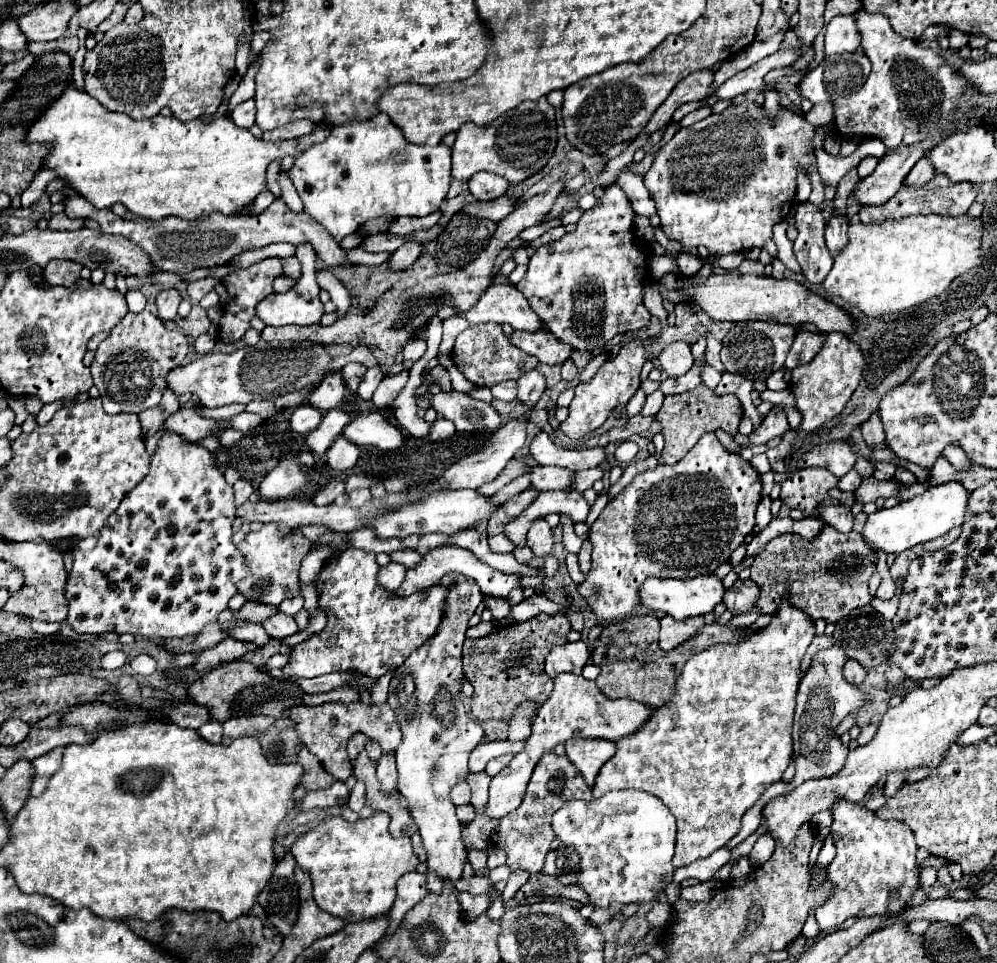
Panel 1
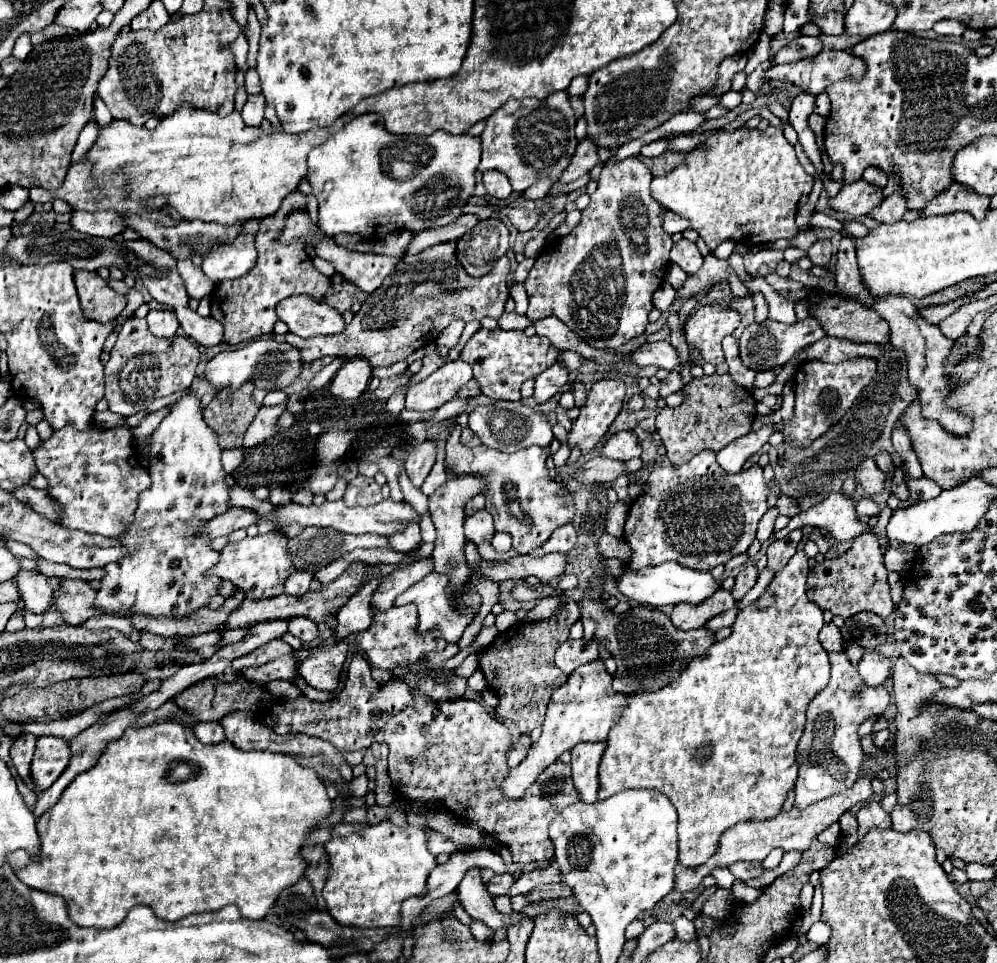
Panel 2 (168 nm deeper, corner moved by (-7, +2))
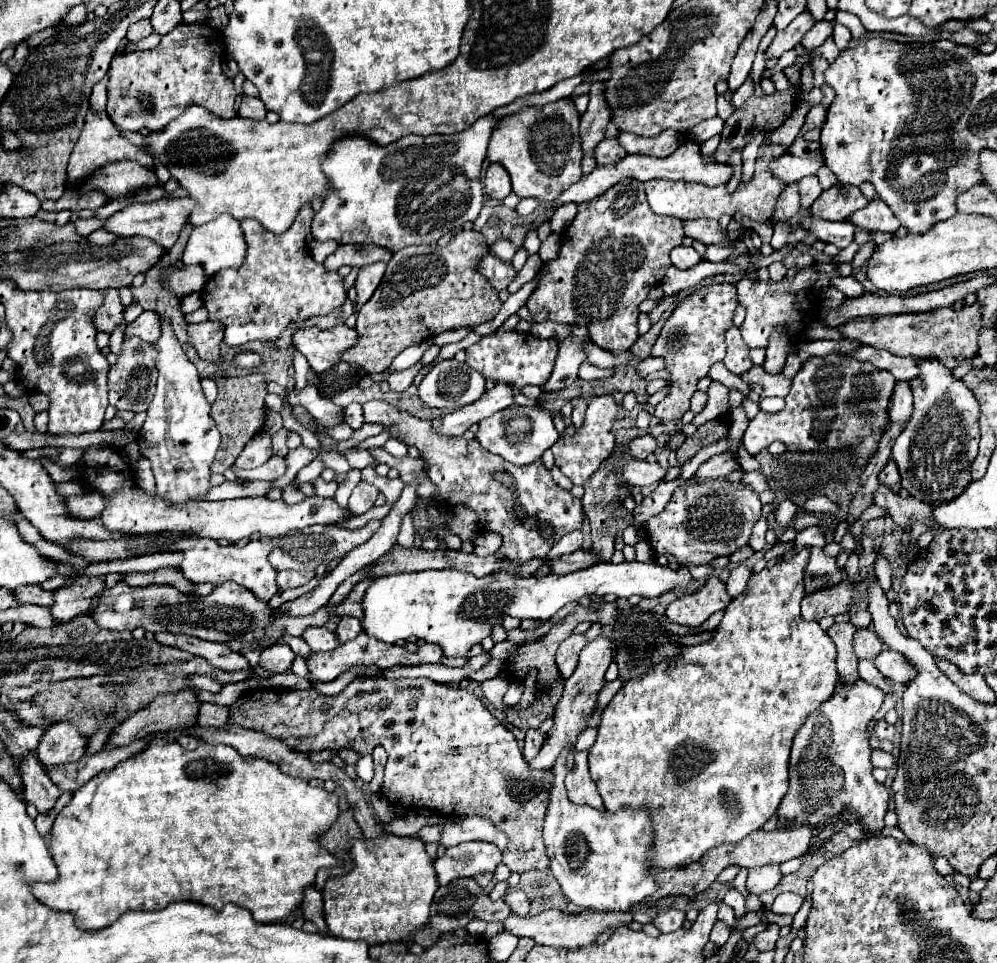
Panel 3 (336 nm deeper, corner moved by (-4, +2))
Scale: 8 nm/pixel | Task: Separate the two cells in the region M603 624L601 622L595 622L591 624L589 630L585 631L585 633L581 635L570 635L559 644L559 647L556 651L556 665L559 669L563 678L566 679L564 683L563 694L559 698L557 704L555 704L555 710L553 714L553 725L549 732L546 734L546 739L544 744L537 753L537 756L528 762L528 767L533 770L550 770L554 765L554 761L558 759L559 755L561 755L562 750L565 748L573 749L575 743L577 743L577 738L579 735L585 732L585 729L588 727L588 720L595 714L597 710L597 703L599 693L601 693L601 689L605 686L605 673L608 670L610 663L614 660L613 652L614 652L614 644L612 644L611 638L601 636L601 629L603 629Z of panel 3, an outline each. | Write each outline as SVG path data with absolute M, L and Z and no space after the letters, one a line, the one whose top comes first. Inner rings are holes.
M595 622L591 624L591 627L585 633L581 635L572 634L559 644L556 651L556 665L563 678L569 679L571 674L575 672L581 650L587 643L601 636L603 626L601 622Z
M599 636L583 647L575 672L565 681L563 694L555 704L552 717L553 725L546 734L544 744L537 756L531 762L528 762L530 769L550 770L554 765L554 761L561 755L562 750L574 748L577 738L585 732L588 727L588 720L597 710L599 693L607 683L605 673L612 660L614 660L613 652L614 644L612 644L611 638L605 636Z

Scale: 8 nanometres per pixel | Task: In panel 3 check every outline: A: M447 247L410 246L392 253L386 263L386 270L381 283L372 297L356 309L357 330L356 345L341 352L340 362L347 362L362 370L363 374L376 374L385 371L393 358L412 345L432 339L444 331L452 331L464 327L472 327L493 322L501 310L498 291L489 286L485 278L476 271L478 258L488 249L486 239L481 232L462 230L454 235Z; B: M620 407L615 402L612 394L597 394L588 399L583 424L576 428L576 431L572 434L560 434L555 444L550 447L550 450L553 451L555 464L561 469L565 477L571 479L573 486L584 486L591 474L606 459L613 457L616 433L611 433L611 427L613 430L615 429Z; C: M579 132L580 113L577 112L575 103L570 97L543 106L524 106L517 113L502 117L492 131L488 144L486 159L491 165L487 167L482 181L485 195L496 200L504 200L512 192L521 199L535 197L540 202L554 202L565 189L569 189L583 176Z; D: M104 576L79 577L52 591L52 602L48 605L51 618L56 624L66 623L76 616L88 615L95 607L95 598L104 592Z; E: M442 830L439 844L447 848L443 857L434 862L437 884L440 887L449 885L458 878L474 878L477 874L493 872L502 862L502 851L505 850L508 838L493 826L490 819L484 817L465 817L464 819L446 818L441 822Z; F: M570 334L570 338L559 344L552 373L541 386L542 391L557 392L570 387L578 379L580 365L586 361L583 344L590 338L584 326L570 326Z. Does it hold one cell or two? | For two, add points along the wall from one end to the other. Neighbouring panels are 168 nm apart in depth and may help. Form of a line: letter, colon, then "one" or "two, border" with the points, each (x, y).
A: one
B: one
C: two, border (490, 163), (496, 162), (505, 169), (511, 181), (512, 191)
D: one
E: two, border (447, 848), (463, 841), (480, 839), (492, 842), (501, 851)
F: one

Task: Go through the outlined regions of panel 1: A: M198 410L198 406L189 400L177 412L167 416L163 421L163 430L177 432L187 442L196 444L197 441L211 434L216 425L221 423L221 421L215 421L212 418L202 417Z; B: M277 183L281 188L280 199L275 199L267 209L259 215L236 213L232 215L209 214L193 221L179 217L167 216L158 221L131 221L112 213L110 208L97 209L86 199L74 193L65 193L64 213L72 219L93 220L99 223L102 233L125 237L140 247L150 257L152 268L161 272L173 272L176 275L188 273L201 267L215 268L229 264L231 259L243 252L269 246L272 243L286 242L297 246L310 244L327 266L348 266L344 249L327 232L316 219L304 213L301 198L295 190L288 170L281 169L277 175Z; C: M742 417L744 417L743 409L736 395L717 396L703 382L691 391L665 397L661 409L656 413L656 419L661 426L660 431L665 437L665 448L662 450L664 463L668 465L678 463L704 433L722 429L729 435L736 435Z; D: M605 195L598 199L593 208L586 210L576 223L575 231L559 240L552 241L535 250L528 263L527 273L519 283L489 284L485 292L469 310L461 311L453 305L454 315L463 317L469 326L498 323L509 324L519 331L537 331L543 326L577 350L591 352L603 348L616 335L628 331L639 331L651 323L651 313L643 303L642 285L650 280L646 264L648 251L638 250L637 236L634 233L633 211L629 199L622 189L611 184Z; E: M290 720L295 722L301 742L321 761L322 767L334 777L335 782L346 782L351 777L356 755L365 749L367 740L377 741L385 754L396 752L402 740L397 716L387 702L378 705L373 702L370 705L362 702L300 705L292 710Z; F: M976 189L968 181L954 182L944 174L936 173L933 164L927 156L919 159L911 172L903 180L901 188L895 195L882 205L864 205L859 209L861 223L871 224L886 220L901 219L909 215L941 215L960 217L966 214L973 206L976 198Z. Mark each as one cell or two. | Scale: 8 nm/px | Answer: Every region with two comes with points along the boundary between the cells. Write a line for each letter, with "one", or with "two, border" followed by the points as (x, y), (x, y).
A: one
B: two, border (280, 199), (293, 212), (303, 212)
C: one
D: two, border (515, 284), (514, 286), (527, 301), (528, 306), (544, 325)
E: two, border (368, 739), (360, 731), (355, 732), (348, 739), (346, 752), (352, 764)
F: two, border (936, 174), (920, 185), (903, 184)

